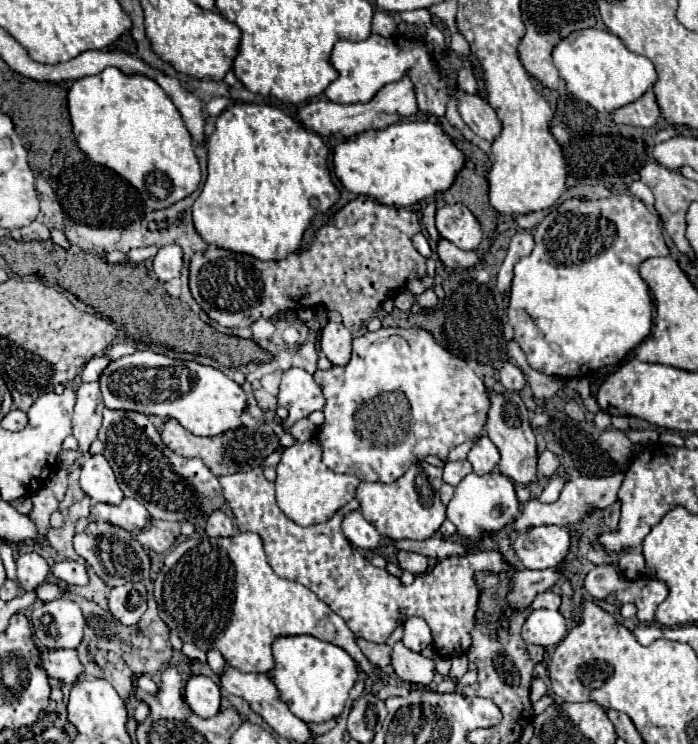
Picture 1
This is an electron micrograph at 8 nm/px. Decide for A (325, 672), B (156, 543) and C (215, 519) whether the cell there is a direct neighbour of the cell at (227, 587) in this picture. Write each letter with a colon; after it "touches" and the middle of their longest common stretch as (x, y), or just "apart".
A: touches (314, 637)
B: touches (170, 548)
C: touches (220, 536)

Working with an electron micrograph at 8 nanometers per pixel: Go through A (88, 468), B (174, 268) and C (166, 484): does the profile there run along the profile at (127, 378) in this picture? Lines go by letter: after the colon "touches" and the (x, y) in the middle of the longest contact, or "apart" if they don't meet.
A: apart
B: apart
C: touches (127, 410)

